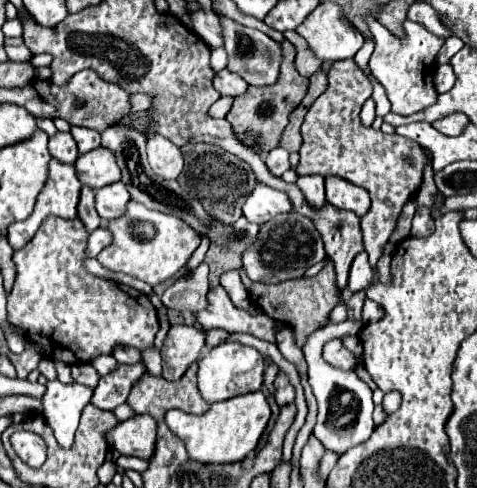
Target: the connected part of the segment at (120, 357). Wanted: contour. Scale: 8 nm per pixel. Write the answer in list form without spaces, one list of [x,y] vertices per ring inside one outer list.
[[[118,348],[114,350],[114,358],[120,362],[120,364],[138,364],[142,362],[142,354],[138,348]]]

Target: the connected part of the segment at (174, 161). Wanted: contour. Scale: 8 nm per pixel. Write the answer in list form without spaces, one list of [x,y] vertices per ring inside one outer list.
[[[160,134],[148,140],[148,162],[152,170],[166,180],[178,178],[178,174],[184,168],[184,158],[180,148]]]

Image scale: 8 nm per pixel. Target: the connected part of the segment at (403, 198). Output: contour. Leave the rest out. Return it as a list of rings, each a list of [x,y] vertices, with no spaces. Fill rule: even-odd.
[[[354,58],[334,62],[328,78],[330,84],[326,92],[316,98],[302,124],[304,142],[300,148],[302,156],[296,166],[296,174],[298,176],[318,174],[324,178],[340,176],[370,192],[372,210],[362,218],[362,232],[364,246],[370,256],[370,266],[374,270],[372,284],[376,284],[378,282],[376,262],[382,256],[382,250],[396,228],[396,220],[402,212],[402,206],[408,200],[412,200],[422,186],[428,156],[418,142],[406,136],[384,134],[382,130],[362,126],[360,108],[364,100],[372,96],[372,84],[358,68],[358,64],[354,64]]]

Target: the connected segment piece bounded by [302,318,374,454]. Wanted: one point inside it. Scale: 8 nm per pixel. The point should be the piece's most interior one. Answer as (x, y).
(345, 406)

